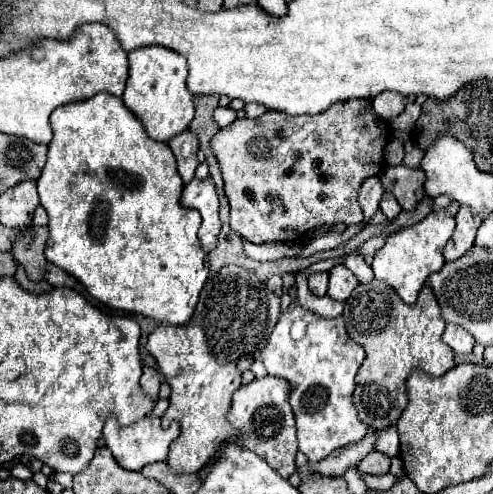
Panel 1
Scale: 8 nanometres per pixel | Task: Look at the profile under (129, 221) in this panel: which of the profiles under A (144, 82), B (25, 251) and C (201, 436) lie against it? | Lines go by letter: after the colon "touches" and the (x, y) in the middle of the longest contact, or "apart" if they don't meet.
A: touches (141, 122)
B: touches (46, 243)
C: touches (193, 310)

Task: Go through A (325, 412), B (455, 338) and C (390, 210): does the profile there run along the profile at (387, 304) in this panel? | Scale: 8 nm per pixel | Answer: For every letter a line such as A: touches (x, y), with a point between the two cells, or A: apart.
A: touches (357, 371)
B: touches (444, 341)
C: apart

